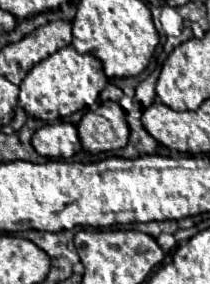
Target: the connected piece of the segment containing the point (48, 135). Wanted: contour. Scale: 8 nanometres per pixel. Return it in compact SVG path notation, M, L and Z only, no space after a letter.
M55 123L45 125L35 133L33 147L39 155L49 155L49 159L69 159L81 151L81 141L75 125Z

